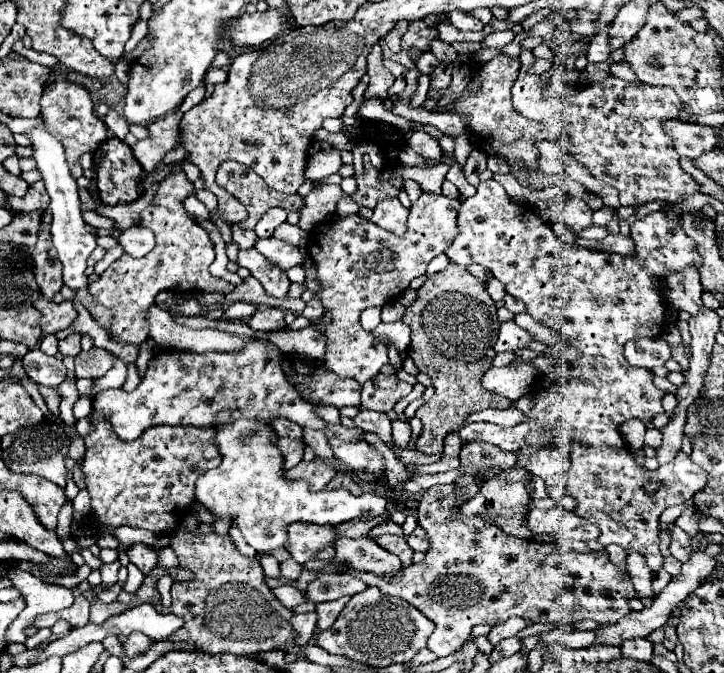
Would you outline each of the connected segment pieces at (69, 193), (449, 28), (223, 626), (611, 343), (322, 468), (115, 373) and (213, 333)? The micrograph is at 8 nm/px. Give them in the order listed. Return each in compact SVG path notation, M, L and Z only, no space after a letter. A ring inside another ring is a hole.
M38 124L36 128L32 130L26 130L24 132L28 138L30 138L30 148L34 150L34 160L36 160L36 168L40 170L42 174L42 180L46 184L46 190L52 198L48 210L50 214L54 216L52 220L52 242L54 242L54 248L58 252L58 260L64 264L64 284L70 286L70 288L76 288L78 294L76 298L88 308L88 312L92 314L92 318L100 324L100 326L108 326L110 320L112 320L112 312L106 310L102 304L98 304L90 294L88 294L88 276L84 274L86 270L86 260L90 256L90 252L96 248L96 238L92 234L86 232L86 222L82 220L82 212L80 212L80 200L78 200L78 186L76 186L76 180L70 176L70 170L68 170L68 162L64 158L64 150L62 150L62 144L44 128L44 124Z
M441 22L437 26L439 38L447 43L454 42L480 42L488 34L492 32L492 28L489 24L486 24L480 32L462 32L458 31L452 24Z
M180 530L170 538L170 546L176 550L180 566L192 570L196 580L172 586L172 602L176 606L178 600L178 616L184 620L184 626L168 640L192 642L208 654L232 652L238 656L294 642L294 630L288 624L292 610L284 608L264 584L260 560L240 554L230 534L192 534Z
M488 180L488 182L480 184L480 186L478 186L478 192L476 192L472 198L462 200L462 208L460 208L460 214L458 214L458 226L460 226L460 234L456 236L456 240L454 240L454 242L450 244L450 248L446 250L448 260L454 262L454 264L460 264L460 266L464 266L464 268L470 266L470 264L480 264L480 266L484 266L486 270L490 270L490 272L494 274L494 278L498 278L498 280L504 284L504 288L506 288L506 292L508 292L510 296L514 296L514 298L518 298L518 300L522 300L522 302L526 304L528 314L530 314L536 322L540 322L540 324L544 324L544 326L550 326L552 330L564 334L564 336L568 338L568 342L564 342L564 346L566 346L566 344L576 346L576 350L580 352L580 356L572 362L574 384L566 384L566 380L568 380L568 374L566 374L566 372L550 372L550 374L540 376L538 382L536 382L536 388L534 388L534 406L532 406L532 410L526 412L526 416L528 416L530 420L540 420L542 446L566 448L566 452L568 452L568 456L570 456L568 486L574 488L574 498L578 500L576 514L582 516L582 518L586 518L588 522L592 522L592 524L596 524L596 526L600 528L602 534L600 534L598 542L600 542L602 546L618 544L618 546L622 546L622 548L634 550L634 552L638 552L640 556L646 558L646 564L648 564L648 568L650 568L652 572L658 572L658 570L662 568L662 564L664 564L664 558L662 558L660 552L658 552L658 520L660 520L660 514L662 514L668 506L684 504L684 502L690 500L698 490L702 490L702 486L706 484L706 472L702 472L702 468L696 466L696 464L690 460L690 456L685 454L683 451L678 452L676 458L672 460L672 462L660 466L655 471L646 470L646 468L642 468L642 466L636 466L636 460L632 458L630 450L624 448L626 442L624 442L624 438L622 438L622 434L620 434L620 426L622 426L626 420L638 418L638 420L642 420L642 422L650 422L650 420L654 420L656 414L664 412L664 410L662 410L662 398L664 398L664 392L660 392L660 390L654 386L654 374L652 374L652 370L630 366L628 360L624 358L624 344L626 344L628 340L638 340L638 338L656 338L656 336L660 336L660 334L664 332L662 326L664 326L664 322L666 322L666 302L664 302L664 298L656 292L656 288L654 288L654 280L664 278L668 272L684 270L686 264L688 264L688 266L698 266L698 264L702 262L702 258L698 256L698 250L696 250L692 238L688 238L688 236L684 234L684 230L680 228L680 222L678 222L678 220L676 220L676 222L670 222L670 220L666 218L666 210L664 210L664 212L658 210L658 212L646 216L644 220L636 220L636 222L632 224L632 238L634 238L634 244L636 244L636 256L634 256L634 258L626 258L626 256L620 256L620 254L594 252L594 250L580 248L580 246L576 246L576 244L568 246L568 244L562 244L562 242L556 238L556 234L550 230L550 226L544 224L544 222L538 218L538 214L534 212L534 208L520 206L520 204L512 202L512 200L506 196L506 190L504 190L498 182L494 182L494 180ZM646 480L660 482L662 488L660 488L654 496L648 496L648 494L642 490L642 484L644 484Z
M312 460L310 464L300 462L292 470L288 470L286 478L304 478L306 482L310 482L310 490L322 490L332 480L334 474L336 470L330 464L322 460Z
M118 358L116 364L114 364L114 368L110 368L106 376L102 376L102 378L94 378L94 380L92 380L92 392L90 392L90 394L96 396L96 394L102 392L102 390L120 388L120 386L124 384L124 376L126 376L126 364Z
M150 306L146 320L150 324L150 338L162 348L192 350L192 352L208 352L208 350L232 352L244 348L246 342L250 340L222 330L208 330L208 328L192 330L180 326L172 320L170 312L160 306Z

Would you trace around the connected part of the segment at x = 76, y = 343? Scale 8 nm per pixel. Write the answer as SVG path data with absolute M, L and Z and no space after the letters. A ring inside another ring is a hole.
M72 332L68 338L64 338L62 342L60 342L60 354L62 356L76 356L78 352L80 352L80 334L78 332Z

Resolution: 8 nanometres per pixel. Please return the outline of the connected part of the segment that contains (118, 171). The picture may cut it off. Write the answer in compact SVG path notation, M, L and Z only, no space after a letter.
M108 138L94 152L94 172L100 200L108 206L130 204L144 192L144 170L132 150L118 138Z

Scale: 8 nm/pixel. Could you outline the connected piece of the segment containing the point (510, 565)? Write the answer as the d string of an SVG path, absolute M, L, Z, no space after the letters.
M454 484L432 486L432 488L428 488L428 490L424 492L424 496L422 496L422 502L420 502L420 506L418 506L418 524L428 532L428 538L430 538L430 550L426 552L426 558L424 558L422 564L412 564L412 566L408 566L408 568L402 568L402 574L398 574L398 576L394 576L394 578L376 578L376 576L370 574L370 572L350 570L350 568L346 568L344 564L338 564L338 566L336 566L334 562L330 562L324 570L316 570L316 574L324 574L324 572L330 572L330 574L334 574L334 572L348 572L348 574L354 574L354 576L360 578L366 586L376 586L378 590L382 590L382 594L402 598L402 600L406 600L408 604L412 604L414 608L418 608L424 616L428 616L428 618L436 624L436 630L434 630L434 634L432 634L430 640L428 640L428 648L430 648L436 656L448 656L448 654L456 652L456 650L466 642L466 638L470 636L472 626L476 626L476 624L496 626L496 624L506 622L510 616L528 618L528 620L534 622L534 624L536 624L536 622L552 622L552 624L560 624L560 622L562 622L562 624L574 624L574 622L586 620L586 618L596 620L596 622L600 624L614 624L619 618L629 614L631 610L629 605L630 598L636 596L634 586L632 586L632 580L626 578L626 576L620 576L618 570L616 570L616 566L608 560L608 556L606 556L604 552L586 552L586 554L580 554L580 552L554 552L554 550L556 550L554 544L540 544L540 542L536 542L536 540L520 540L520 538L516 538L516 536L508 536L508 534L504 534L500 528L496 528L496 526L492 526L490 522L480 520L480 518L460 518L460 520L450 520L450 522L448 522L452 510L460 504L458 490L454 490L454 488L456 488Z

